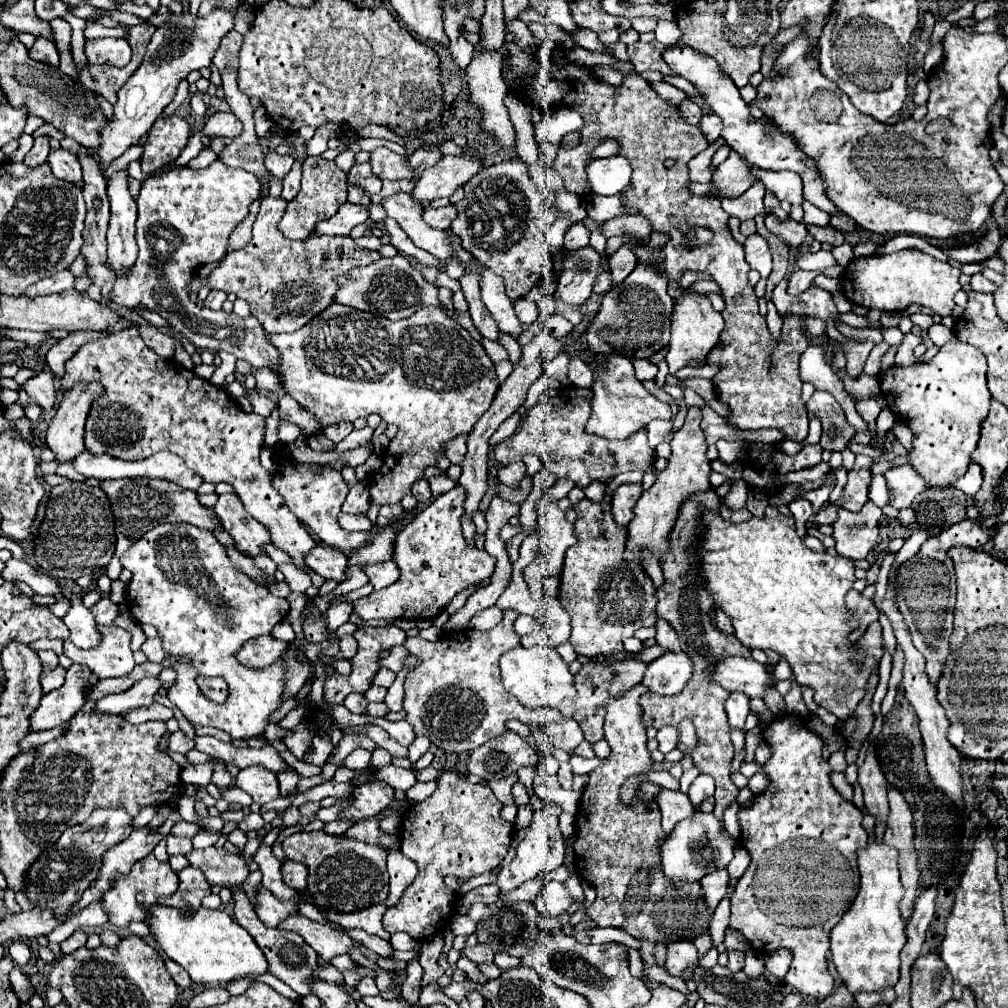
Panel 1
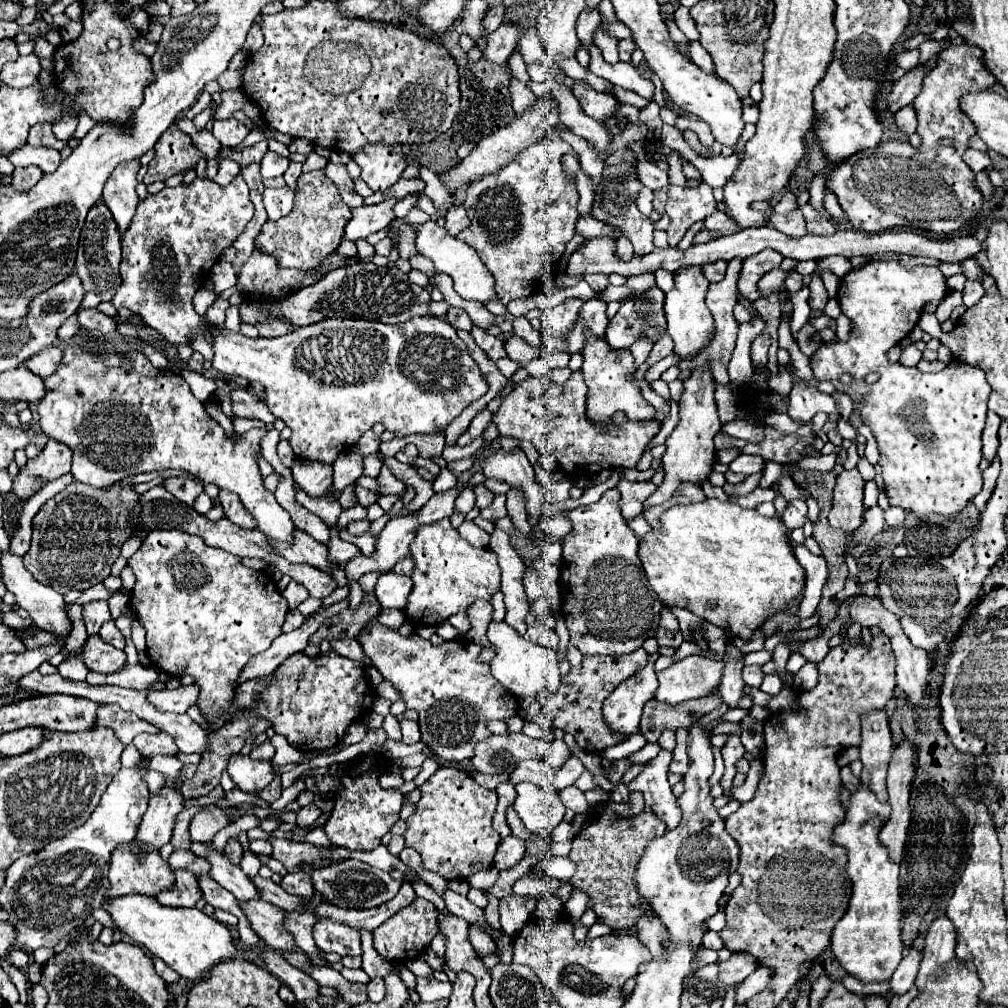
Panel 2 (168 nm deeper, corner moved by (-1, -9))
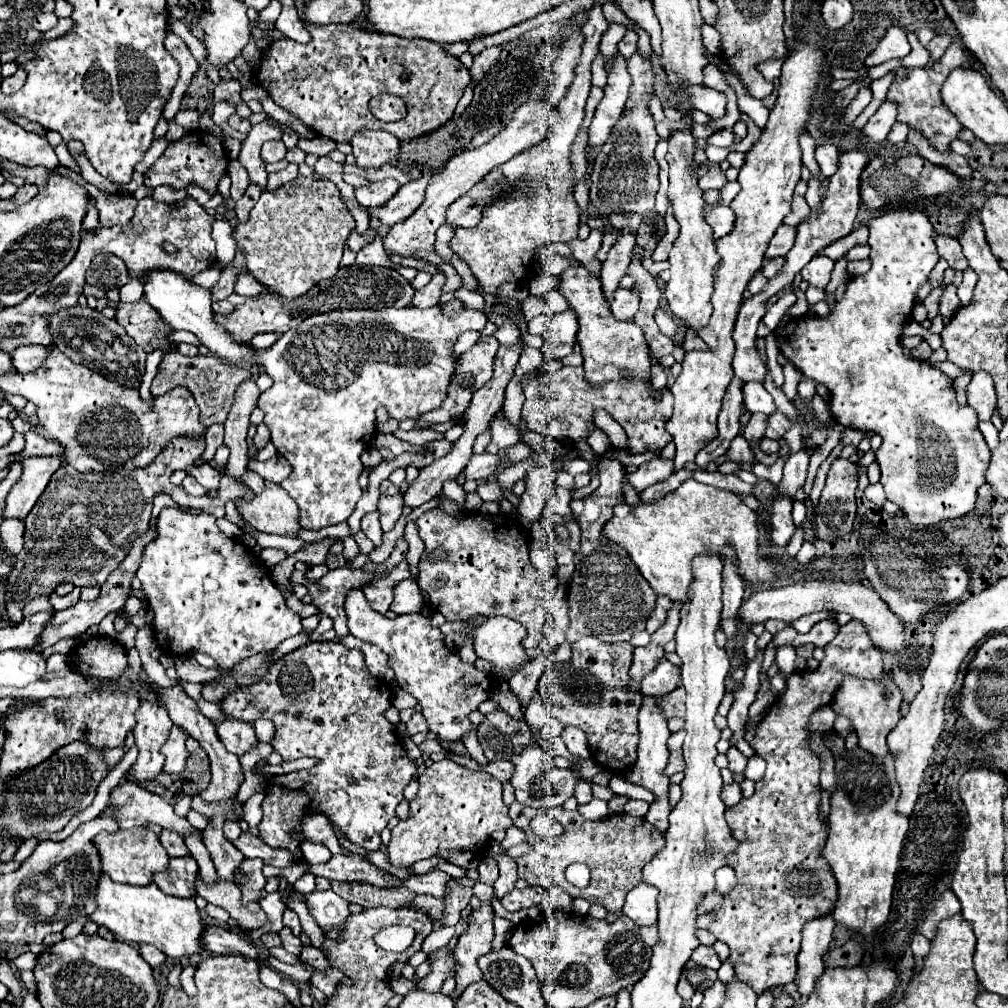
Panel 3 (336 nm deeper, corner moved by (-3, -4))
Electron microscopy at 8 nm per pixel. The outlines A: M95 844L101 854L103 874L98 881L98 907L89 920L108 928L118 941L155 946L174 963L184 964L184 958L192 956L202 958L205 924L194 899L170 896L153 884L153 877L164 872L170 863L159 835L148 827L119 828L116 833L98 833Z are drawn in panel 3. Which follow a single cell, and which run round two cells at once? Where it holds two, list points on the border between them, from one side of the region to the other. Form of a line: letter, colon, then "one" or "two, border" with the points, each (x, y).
A: two, border (103, 873), (116, 882), (131, 885), (152, 883)

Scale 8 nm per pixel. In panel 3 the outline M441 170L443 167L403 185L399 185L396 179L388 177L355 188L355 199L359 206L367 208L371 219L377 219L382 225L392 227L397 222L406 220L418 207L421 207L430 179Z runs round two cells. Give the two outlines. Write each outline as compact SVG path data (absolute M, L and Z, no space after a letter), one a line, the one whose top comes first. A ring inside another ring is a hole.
M443 167L428 172L428 175L407 182L407 184L399 185L396 194L390 200L385 201L383 206L367 209L370 218L377 219L379 223L386 227L392 227L397 222L406 220L418 207L421 207L430 179L435 174L440 173L441 170L443 170Z
M387 178L382 181L373 182L367 186L355 188L355 199L359 206L370 209L383 206L385 201L390 200L397 190L399 183L396 179Z

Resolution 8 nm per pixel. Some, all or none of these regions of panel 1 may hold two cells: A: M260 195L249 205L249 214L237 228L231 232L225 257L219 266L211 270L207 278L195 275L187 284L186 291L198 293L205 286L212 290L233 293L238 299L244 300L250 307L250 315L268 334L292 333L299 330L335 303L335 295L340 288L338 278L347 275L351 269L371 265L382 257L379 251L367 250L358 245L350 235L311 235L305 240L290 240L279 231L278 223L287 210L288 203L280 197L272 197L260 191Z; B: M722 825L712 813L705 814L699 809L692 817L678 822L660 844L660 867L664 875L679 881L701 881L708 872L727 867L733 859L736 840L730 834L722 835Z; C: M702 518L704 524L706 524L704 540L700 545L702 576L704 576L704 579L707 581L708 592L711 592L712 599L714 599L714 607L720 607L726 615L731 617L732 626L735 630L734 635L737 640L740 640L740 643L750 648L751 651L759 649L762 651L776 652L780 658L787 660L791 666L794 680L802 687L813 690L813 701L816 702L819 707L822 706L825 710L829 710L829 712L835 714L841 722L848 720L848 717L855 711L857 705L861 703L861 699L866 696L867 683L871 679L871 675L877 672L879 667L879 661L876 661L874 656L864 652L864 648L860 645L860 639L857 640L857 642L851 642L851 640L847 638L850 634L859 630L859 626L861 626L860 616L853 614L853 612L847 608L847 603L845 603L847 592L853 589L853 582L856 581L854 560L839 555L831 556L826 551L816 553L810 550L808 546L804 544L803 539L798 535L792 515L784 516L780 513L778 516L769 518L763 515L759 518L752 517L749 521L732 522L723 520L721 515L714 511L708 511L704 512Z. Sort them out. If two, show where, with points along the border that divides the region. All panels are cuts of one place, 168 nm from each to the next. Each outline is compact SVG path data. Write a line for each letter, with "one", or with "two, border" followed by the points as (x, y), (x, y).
A: two, border (264, 195), (252, 224), (249, 241), (225, 256)
B: one
C: one

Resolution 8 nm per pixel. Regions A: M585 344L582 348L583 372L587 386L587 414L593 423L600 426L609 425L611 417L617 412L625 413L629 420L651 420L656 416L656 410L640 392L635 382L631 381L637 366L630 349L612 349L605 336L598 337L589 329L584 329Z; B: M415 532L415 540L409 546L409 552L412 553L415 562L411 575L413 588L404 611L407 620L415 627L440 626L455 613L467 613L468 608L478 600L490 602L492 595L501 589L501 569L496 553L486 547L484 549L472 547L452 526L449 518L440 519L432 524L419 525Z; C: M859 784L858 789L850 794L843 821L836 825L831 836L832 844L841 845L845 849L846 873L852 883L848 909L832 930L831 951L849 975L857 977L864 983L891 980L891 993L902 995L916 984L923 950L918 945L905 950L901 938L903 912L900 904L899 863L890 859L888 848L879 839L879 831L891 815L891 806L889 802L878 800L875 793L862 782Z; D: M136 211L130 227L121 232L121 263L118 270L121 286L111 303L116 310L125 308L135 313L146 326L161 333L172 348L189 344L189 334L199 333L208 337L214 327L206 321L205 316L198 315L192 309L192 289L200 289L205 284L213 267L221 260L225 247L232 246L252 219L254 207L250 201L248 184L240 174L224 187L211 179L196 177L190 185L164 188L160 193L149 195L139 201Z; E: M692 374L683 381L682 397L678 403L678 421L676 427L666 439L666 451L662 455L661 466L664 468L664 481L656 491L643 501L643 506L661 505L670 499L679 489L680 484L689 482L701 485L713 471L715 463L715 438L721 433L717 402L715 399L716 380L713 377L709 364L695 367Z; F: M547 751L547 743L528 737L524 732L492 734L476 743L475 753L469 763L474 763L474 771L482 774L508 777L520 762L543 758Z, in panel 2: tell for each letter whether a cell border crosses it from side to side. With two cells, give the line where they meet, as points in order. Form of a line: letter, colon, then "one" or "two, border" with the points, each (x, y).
A: one
B: one
C: two, border (904, 949), (899, 963), (891, 974), (891, 979)
D: one
E: one
F: one

